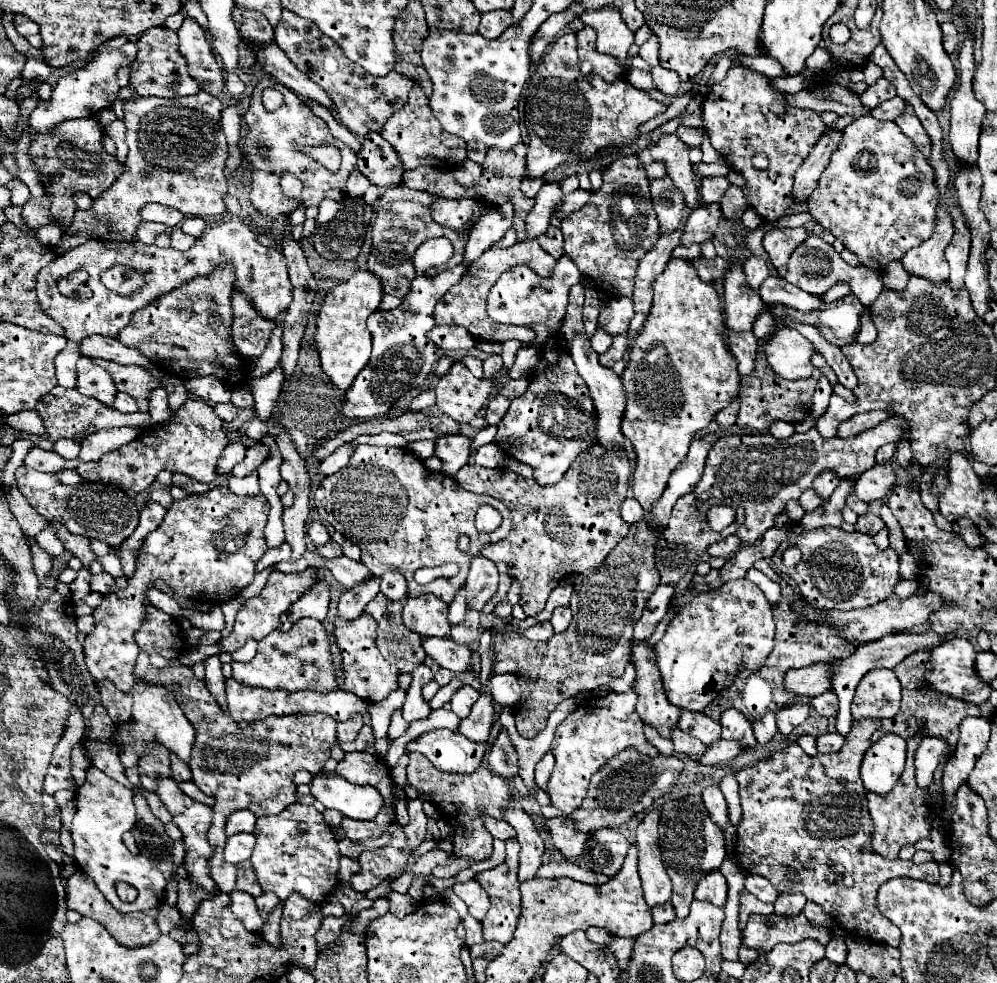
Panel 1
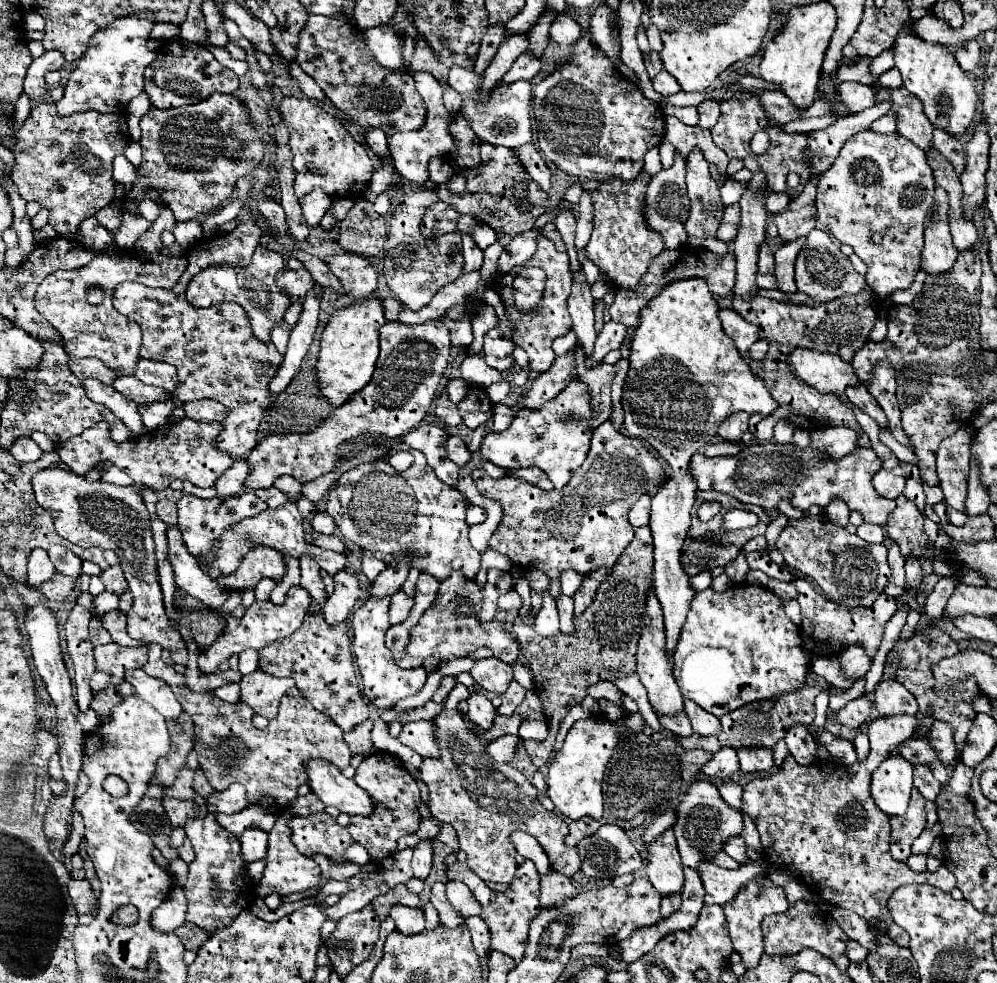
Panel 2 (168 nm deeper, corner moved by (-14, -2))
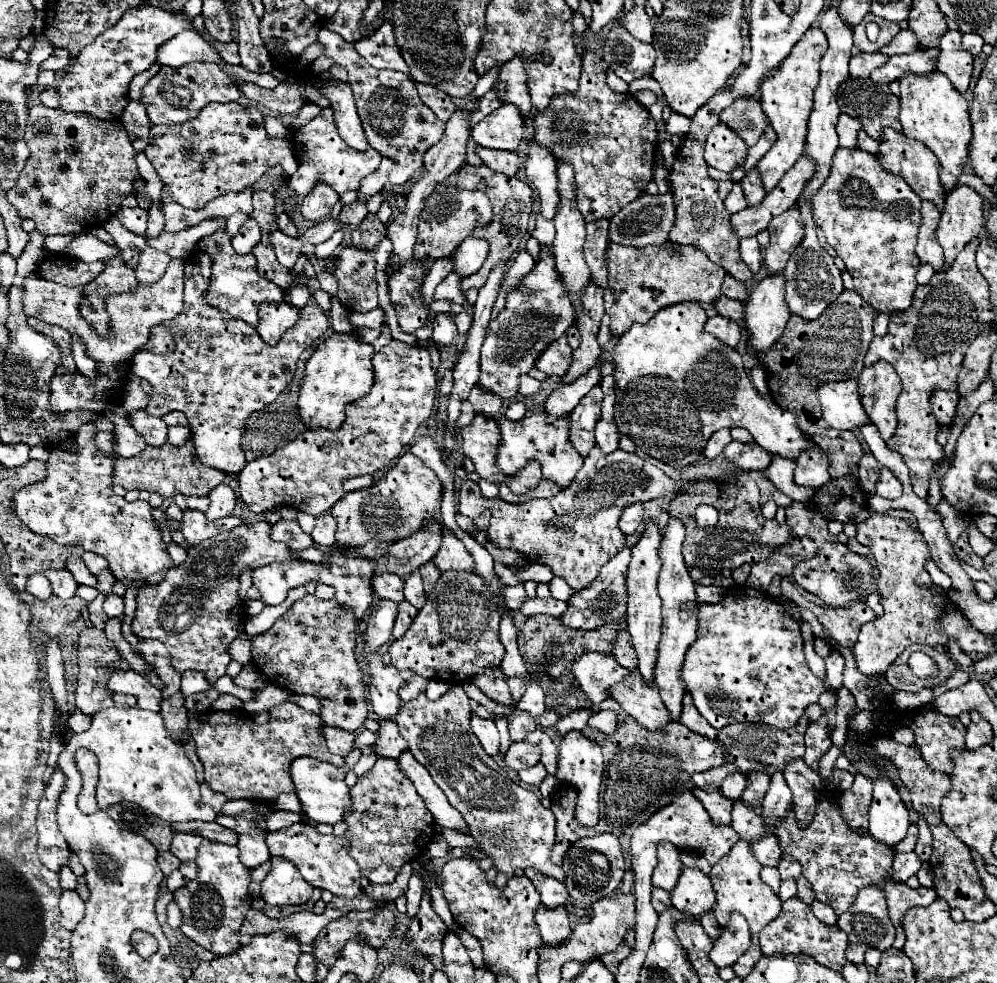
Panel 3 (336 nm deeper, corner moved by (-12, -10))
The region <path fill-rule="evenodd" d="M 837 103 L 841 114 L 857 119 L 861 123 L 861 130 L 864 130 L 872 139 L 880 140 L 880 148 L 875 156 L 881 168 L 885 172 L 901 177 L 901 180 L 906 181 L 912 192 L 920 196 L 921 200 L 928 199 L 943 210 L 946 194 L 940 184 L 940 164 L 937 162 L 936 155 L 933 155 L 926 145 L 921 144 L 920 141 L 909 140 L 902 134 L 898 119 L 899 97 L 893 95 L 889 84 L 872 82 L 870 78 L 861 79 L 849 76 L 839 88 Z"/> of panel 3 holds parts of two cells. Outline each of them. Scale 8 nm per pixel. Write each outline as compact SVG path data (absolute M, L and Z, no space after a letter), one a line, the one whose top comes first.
M849 76L840 86L837 94L837 103L841 114L849 115L861 123L861 130L864 130L872 139L881 139L881 130L884 128L895 129L901 132L901 124L898 119L900 111L899 97L893 95L889 84L872 82L870 78L852 78Z
M884 128L881 130L880 148L876 153L877 162L885 172L893 173L901 180L908 183L912 192L921 197L921 200L927 200L935 203L939 209L944 209L945 192L941 188L939 172L941 170L940 164L937 162L936 155L932 151L921 144L920 141L909 140L902 132L895 129Z

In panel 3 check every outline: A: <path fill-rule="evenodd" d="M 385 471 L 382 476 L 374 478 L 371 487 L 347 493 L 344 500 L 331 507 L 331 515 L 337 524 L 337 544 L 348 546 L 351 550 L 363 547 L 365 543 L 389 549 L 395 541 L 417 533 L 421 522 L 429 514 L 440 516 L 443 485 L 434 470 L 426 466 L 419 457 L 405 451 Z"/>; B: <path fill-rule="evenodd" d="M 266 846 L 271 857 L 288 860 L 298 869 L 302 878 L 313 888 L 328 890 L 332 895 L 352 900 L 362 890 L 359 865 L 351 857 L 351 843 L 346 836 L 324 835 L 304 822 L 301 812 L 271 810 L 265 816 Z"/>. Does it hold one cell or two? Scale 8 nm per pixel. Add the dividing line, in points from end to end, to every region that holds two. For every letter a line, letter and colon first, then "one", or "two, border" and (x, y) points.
A: one
B: two, border (303, 821), (285, 828), (267, 832)

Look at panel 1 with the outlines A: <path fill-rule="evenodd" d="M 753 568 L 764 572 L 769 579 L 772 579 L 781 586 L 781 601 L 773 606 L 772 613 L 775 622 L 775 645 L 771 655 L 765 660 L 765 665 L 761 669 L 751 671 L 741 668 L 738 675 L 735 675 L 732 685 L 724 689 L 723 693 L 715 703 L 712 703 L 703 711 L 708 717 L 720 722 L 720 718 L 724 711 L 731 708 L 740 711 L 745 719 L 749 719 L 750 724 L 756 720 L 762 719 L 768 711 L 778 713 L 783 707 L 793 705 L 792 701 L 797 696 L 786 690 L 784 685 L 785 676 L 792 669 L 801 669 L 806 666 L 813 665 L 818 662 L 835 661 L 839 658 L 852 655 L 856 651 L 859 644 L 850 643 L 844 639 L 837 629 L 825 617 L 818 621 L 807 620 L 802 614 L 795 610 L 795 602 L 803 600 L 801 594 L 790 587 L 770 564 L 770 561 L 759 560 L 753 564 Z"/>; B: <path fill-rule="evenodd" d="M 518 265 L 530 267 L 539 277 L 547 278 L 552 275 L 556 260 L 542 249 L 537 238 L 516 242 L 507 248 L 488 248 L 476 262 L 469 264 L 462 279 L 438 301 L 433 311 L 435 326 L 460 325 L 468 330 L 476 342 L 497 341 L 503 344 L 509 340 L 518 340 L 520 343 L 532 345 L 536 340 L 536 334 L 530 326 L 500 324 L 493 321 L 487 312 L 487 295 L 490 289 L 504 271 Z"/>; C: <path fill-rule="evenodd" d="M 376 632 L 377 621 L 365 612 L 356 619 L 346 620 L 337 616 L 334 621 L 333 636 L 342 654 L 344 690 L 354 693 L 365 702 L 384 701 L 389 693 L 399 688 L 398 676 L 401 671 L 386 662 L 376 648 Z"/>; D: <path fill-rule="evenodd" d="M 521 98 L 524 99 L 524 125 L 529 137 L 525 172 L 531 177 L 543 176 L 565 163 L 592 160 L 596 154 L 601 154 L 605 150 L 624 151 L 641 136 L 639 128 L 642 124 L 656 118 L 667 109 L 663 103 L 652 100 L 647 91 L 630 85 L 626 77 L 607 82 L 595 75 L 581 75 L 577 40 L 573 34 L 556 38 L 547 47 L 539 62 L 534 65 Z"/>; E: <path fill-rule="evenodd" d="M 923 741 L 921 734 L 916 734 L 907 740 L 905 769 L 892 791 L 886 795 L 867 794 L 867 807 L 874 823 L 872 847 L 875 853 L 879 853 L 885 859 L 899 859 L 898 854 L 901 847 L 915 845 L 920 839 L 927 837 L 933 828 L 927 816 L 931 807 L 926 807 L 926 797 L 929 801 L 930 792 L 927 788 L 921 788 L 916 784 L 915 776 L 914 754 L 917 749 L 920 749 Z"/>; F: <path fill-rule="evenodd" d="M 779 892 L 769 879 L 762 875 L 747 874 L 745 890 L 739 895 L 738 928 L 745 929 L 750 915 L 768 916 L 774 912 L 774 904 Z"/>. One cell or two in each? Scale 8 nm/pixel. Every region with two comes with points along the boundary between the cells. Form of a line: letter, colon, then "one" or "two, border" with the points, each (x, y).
A: one
B: one
C: one
D: one
E: one
F: two, border (745, 890), (761, 900), (772, 904)

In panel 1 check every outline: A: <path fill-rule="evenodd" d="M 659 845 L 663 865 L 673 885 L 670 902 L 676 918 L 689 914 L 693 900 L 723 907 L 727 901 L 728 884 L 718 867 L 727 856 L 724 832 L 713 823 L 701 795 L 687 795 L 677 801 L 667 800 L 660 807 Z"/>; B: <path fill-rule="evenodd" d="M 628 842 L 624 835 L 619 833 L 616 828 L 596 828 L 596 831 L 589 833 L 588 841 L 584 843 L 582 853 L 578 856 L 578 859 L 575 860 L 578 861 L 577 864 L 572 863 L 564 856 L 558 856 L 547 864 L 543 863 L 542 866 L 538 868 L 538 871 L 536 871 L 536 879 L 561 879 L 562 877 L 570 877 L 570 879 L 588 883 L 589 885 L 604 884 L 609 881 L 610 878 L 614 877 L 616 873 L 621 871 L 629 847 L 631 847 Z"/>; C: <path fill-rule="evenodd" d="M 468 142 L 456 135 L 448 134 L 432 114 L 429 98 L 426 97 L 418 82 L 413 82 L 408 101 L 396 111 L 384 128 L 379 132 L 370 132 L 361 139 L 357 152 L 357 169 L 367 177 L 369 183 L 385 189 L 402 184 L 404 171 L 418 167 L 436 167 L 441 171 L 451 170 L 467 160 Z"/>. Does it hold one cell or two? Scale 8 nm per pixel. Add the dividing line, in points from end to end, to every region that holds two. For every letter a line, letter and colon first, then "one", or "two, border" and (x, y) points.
A: two, border (717, 869), (710, 870), (697, 883), (693, 890), (694, 899)
B: two, border (576, 865), (588, 870), (601, 872), (609, 878)
C: two, border (379, 132), (393, 148), (404, 170)

